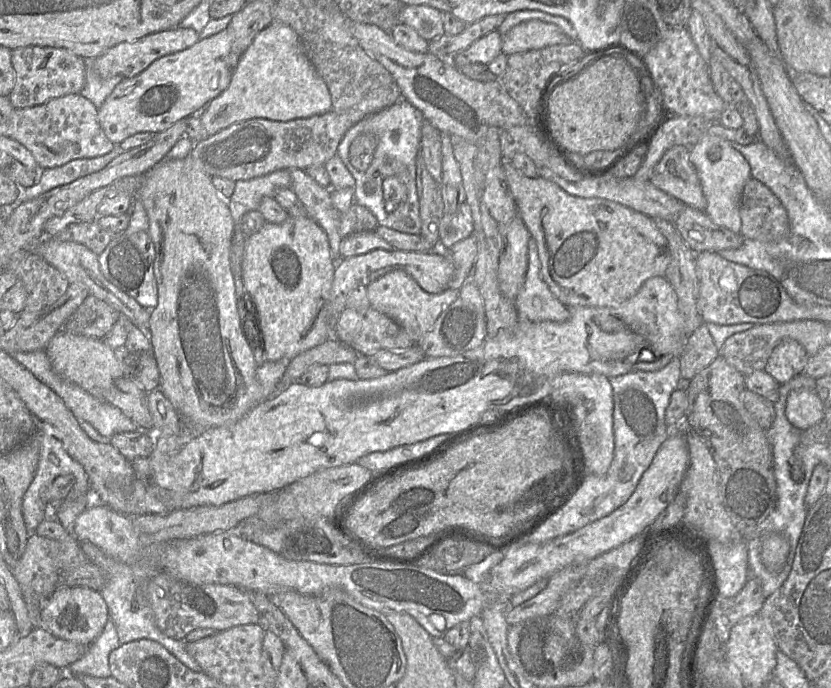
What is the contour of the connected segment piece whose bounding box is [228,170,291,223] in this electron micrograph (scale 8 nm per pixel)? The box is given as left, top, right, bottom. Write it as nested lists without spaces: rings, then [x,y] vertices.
[[[278,170],[250,180],[238,180],[228,200],[230,213],[235,223],[249,211],[258,210],[262,200],[274,197],[284,188],[291,188],[289,170]]]

